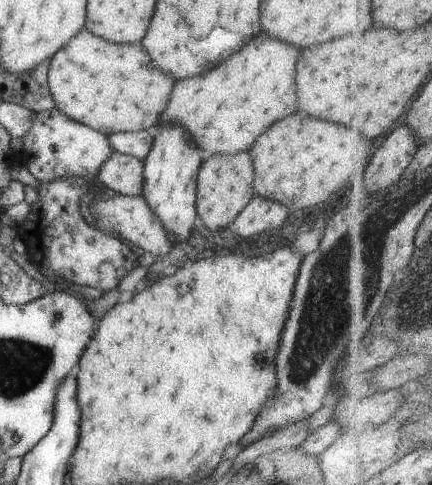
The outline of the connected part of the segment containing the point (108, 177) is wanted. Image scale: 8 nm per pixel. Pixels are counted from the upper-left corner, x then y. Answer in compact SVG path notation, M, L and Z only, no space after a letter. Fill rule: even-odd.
M112 151L100 166L94 179L109 193L140 196L142 174L143 160Z

